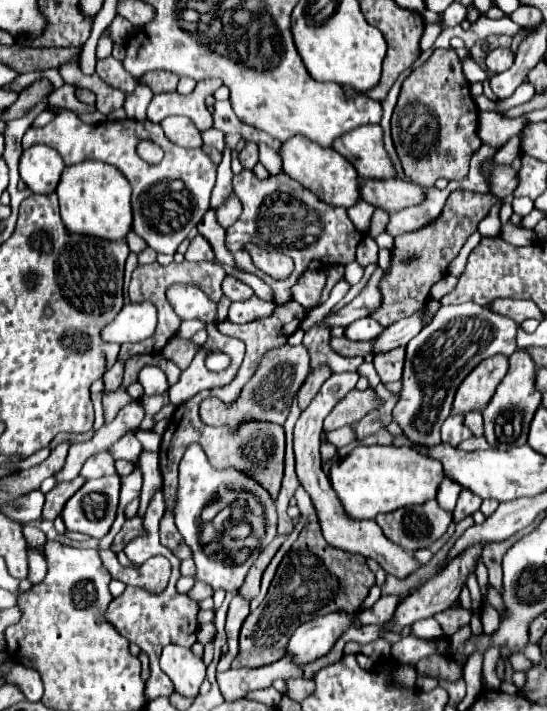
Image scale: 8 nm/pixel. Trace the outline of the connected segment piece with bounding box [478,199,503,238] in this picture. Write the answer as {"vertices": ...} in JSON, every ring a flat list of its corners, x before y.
{"vertices":[[501,199,499,200,500,202,491,208,490,214,488,214,488,216,480,222,480,226,478,226,478,232,480,232,482,238,498,238,498,236,500,236,499,211,503,201]]}

